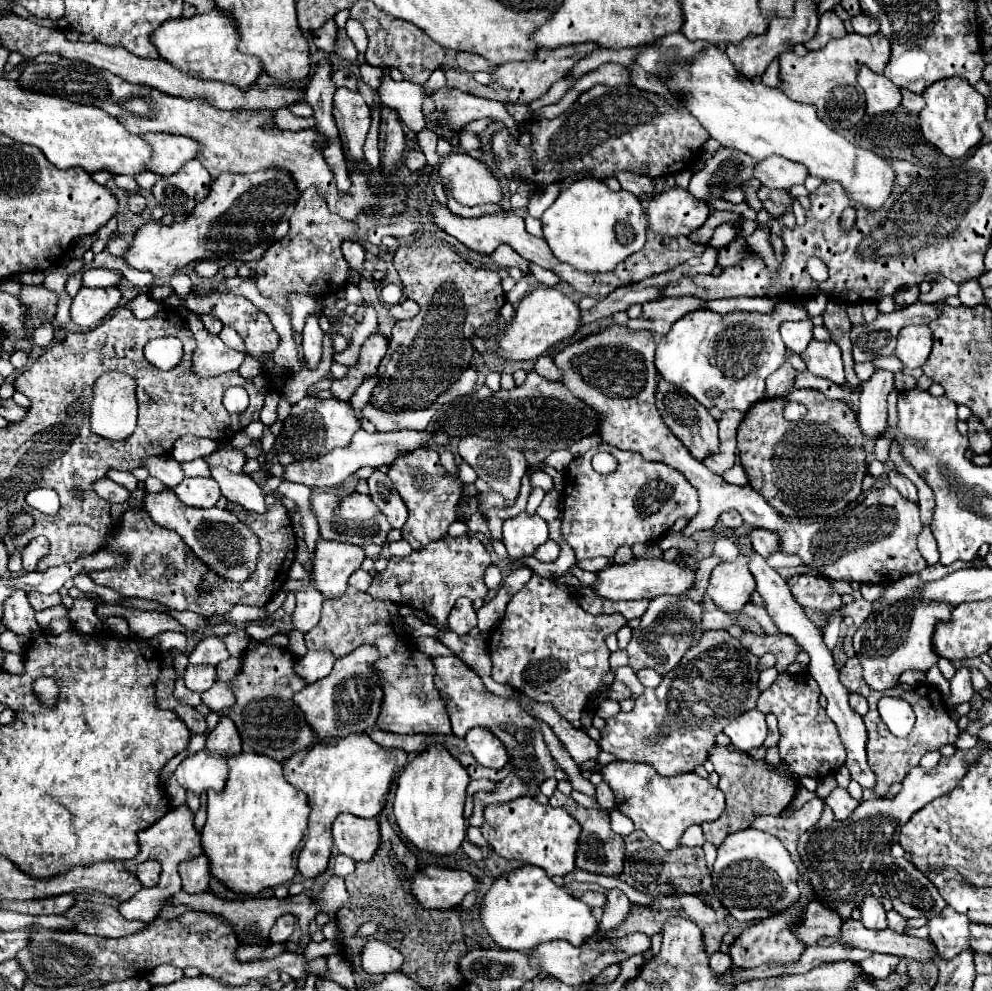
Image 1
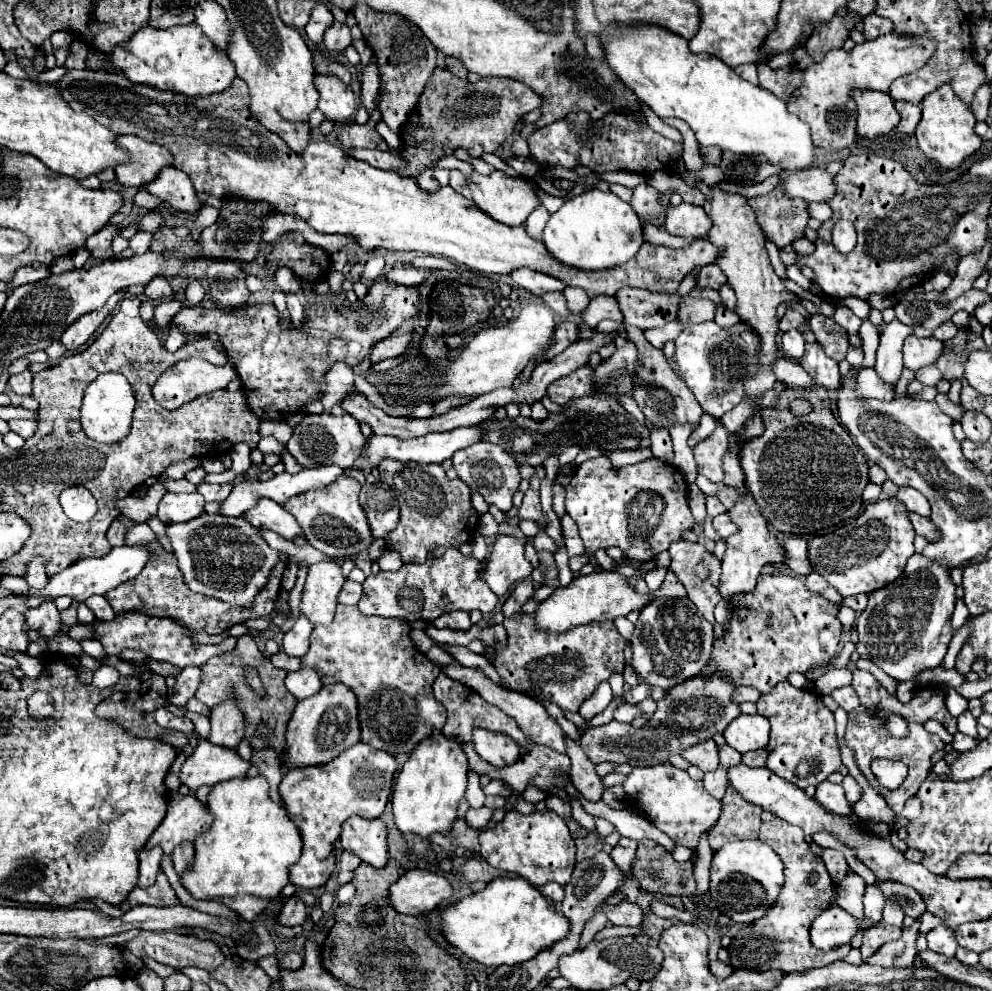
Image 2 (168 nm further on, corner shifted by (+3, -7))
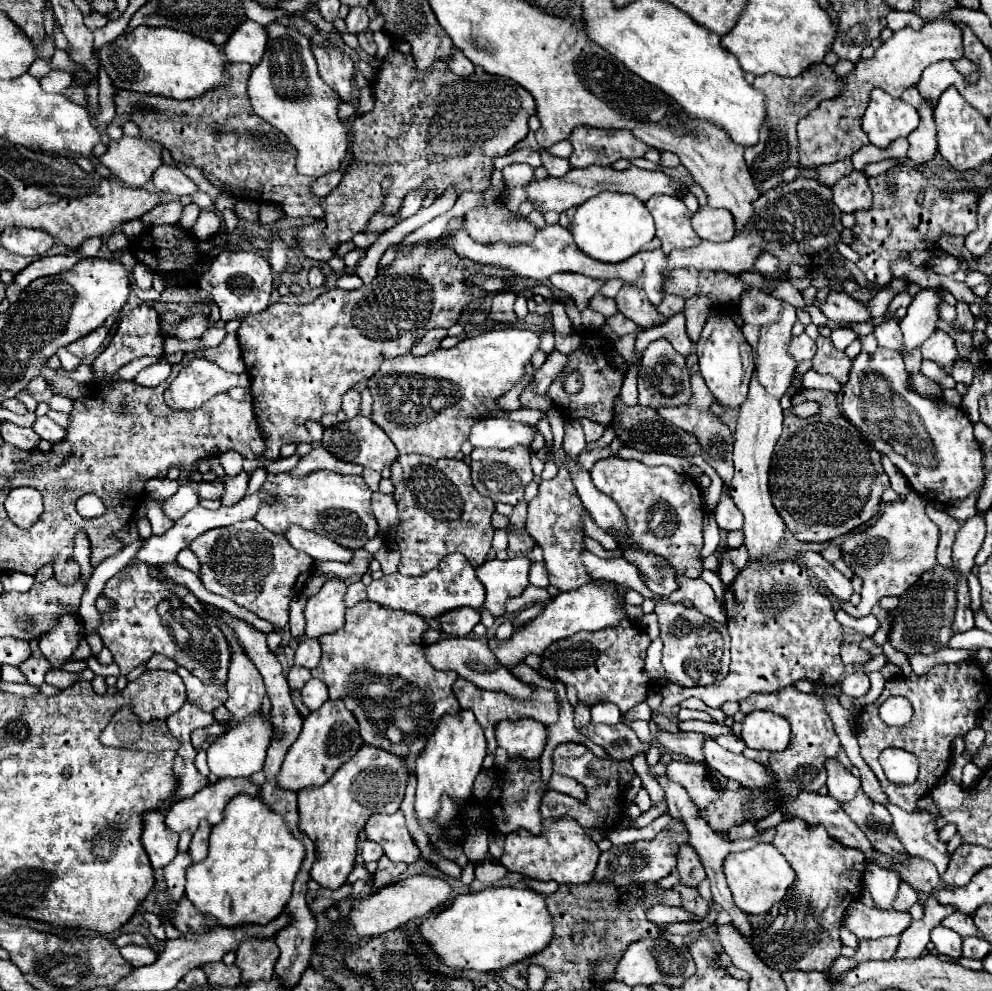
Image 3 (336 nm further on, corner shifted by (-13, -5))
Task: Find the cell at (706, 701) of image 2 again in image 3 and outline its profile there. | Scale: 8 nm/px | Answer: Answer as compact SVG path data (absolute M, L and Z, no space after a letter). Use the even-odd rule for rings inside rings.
M590 722L588 726L582 728L582 734L592 740L594 744L602 746L610 758L614 760L630 760L638 750L646 752L648 746L638 740L634 730L626 724L594 724Z

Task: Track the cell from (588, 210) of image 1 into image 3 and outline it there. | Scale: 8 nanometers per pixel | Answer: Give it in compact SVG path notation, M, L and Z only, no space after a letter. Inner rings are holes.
M602 192L582 206L578 206L572 226L572 236L578 248L600 262L622 262L636 252L644 244L654 238L654 220L648 212L646 204L640 202L632 194L616 194L616 192Z

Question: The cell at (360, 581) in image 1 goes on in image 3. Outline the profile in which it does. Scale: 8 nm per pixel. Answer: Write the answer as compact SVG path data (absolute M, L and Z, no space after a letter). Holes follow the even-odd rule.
M356 582L356 584L350 584L346 588L346 594L344 594L344 604L346 608L352 608L354 604L362 602L366 598L366 586L362 582Z

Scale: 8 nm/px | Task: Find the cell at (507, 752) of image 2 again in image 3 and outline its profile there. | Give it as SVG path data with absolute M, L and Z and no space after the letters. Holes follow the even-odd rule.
M532 718L502 720L496 728L496 740L508 756L538 760L546 746L546 726Z

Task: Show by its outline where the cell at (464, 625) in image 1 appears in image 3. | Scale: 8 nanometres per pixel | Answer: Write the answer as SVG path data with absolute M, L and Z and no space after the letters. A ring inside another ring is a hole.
M454 608L438 618L440 628L448 636L468 636L480 622L480 612L474 608Z

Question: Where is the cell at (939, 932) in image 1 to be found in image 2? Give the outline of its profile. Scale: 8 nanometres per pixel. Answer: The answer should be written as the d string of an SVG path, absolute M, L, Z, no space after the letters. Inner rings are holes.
M940 924L936 926L934 930L930 930L926 934L926 940L928 940L928 948L934 950L934 952L940 952L944 956L954 956L956 950L958 950L958 942L956 942L956 936L954 936L954 930L950 930L948 926Z

